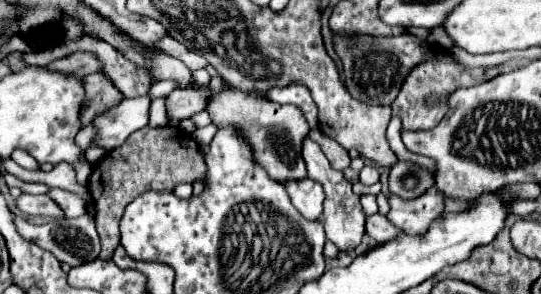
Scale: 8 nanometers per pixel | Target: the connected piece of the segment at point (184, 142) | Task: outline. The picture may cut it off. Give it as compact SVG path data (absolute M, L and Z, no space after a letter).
M145 127L133 133L121 147L109 151L99 163L95 163L89 177L87 189L93 199L97 233L101 237L99 257L109 261L119 245L119 221L125 207L145 191L173 191L179 183L195 183L207 179L207 165L201 147L193 135L185 133L181 127Z

